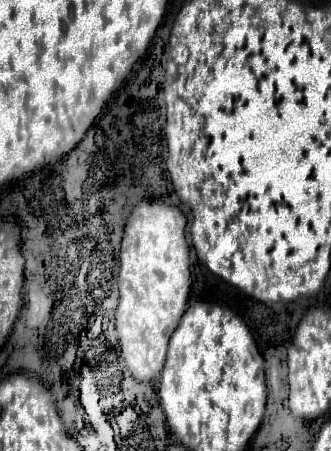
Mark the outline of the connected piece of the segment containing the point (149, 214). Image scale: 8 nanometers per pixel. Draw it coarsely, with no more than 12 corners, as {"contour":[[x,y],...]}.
{"contour":[[141,201],[119,251],[117,335],[161,375],[187,309],[187,217]]}

